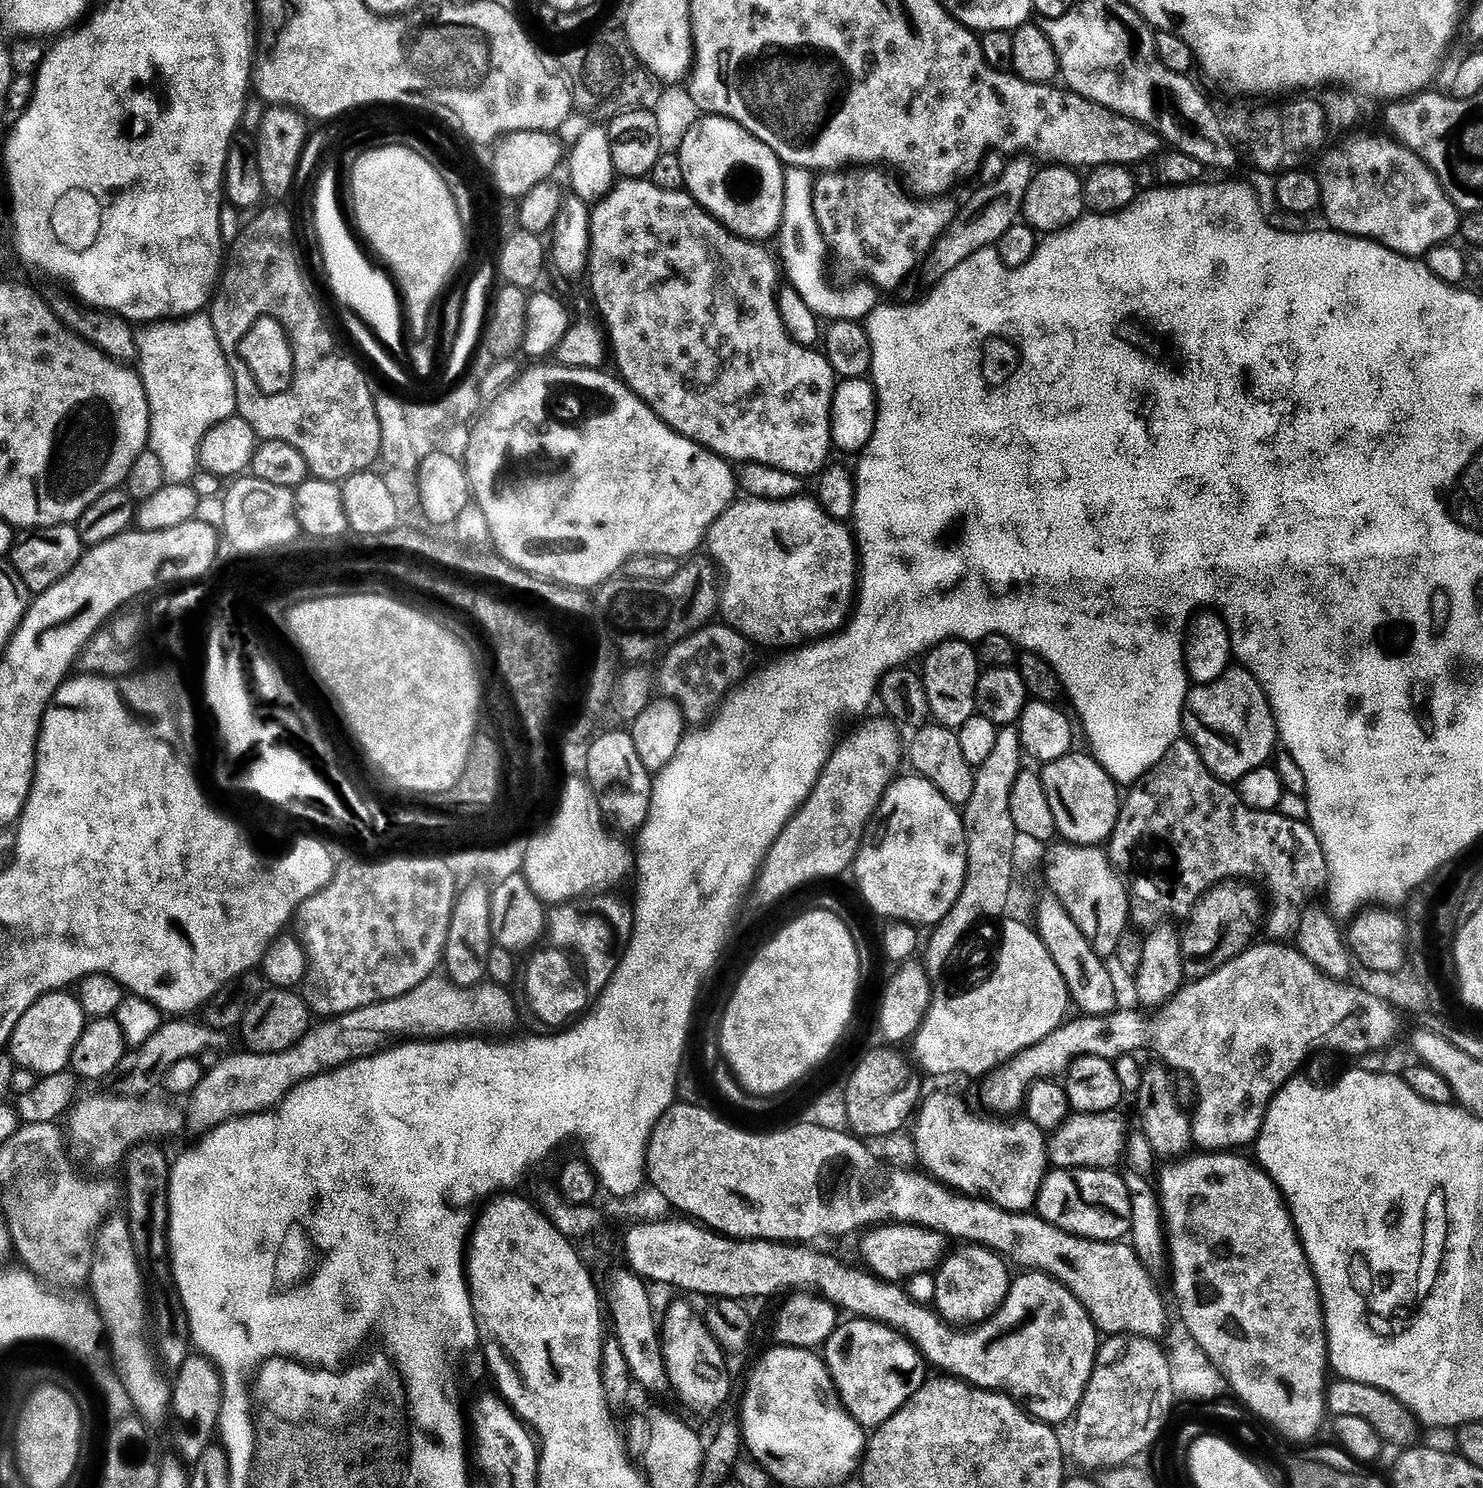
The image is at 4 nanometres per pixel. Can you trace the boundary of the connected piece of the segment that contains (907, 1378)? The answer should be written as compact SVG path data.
M859 1318L860 1320L850 1320L846 1323L844 1321L839 1323L831 1337L829 1337L828 1341L824 1344L822 1348L822 1357L824 1362L826 1363L826 1367L831 1376L833 1384L837 1390L840 1401L843 1406L849 1411L853 1419L859 1423L866 1430L875 1430L880 1427L881 1424L884 1424L885 1421L889 1420L893 1416L894 1413L897 1413L898 1410L901 1409L901 1406L904 1404L908 1404L910 1397L916 1393L921 1386L924 1385L925 1381L928 1379L928 1374L924 1372L924 1368L926 1369L926 1362L924 1358L921 1356L921 1353L918 1351L915 1344L909 1342L899 1331L892 1332L891 1328L888 1327L890 1325L874 1321L870 1318Z

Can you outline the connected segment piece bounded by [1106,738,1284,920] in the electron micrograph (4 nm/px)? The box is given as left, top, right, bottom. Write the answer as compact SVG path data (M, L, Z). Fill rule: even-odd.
M1181 738L1172 744L1172 748L1167 751L1160 763L1160 776L1150 774L1134 784L1125 795L1121 803L1119 820L1115 824L1115 829L1112 831L1108 839L1106 851L1111 864L1115 870L1122 876L1123 881L1128 890L1129 904L1134 912L1134 916L1142 920L1150 918L1155 914L1156 919L1163 919L1166 909L1169 908L1172 902L1172 890L1176 894L1194 894L1193 896L1204 895L1212 887L1217 884L1227 883L1233 880L1247 880L1258 883L1265 888L1268 894L1274 896L1280 890L1280 852L1284 852L1284 848L1280 848L1280 832L1284 832L1284 828L1276 828L1276 811L1258 811L1246 803L1249 796L1241 798L1239 791L1228 785L1225 781L1220 781L1213 775L1212 771L1206 767L1204 759L1200 756L1195 745L1186 738Z

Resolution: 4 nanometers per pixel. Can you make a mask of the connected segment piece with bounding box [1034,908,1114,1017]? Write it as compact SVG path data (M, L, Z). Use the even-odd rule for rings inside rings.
M1063 908L1055 909L1037 909L1034 920L1044 945L1050 950L1051 956L1067 984L1069 999L1075 1007L1078 1006L1080 1010L1078 1012L1083 1015L1109 1017L1114 1010L1114 1005L1112 1006L1114 988L1112 976L1107 968L1108 964L1093 950L1090 942L1086 940L1069 913Z

